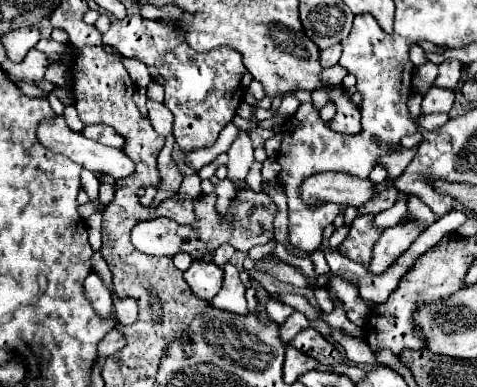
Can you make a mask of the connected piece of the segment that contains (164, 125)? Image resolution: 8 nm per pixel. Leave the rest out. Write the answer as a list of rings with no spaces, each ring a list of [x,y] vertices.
[[[147,101],[147,111],[149,111],[151,125],[155,125],[155,131],[161,137],[167,137],[171,133],[171,125],[173,125],[173,117],[171,117],[171,111],[167,109],[167,105],[157,103],[157,101]]]

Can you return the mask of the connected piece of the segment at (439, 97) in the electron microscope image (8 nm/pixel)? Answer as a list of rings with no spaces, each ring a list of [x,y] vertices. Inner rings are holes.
[[[431,87],[431,91],[423,97],[421,103],[421,113],[429,115],[429,113],[449,113],[455,101],[455,93],[449,89],[439,89],[439,87]]]

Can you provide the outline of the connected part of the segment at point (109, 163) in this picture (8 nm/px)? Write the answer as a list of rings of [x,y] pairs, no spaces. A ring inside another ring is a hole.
[[[55,115],[55,117],[47,119],[47,121],[41,121],[39,127],[37,127],[37,137],[39,137],[39,143],[41,143],[43,147],[47,147],[47,149],[51,149],[51,151],[55,151],[55,153],[63,153],[63,155],[67,155],[71,161],[75,161],[75,163],[79,163],[79,165],[83,165],[85,169],[91,169],[91,171],[95,171],[95,173],[97,173],[97,171],[103,171],[103,173],[109,173],[109,175],[115,177],[115,179],[121,179],[121,177],[131,175],[133,169],[135,169],[133,161],[123,153],[123,149],[107,147],[107,145],[101,145],[101,143],[97,143],[97,141],[91,141],[91,139],[83,137],[81,133],[73,131],[73,129],[65,123],[65,119],[63,119],[61,115]]]

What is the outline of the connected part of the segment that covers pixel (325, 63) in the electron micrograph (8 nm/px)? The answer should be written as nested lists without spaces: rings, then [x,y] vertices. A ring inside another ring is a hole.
[[[333,45],[333,47],[325,49],[325,51],[321,51],[319,63],[321,63],[321,67],[327,69],[327,67],[337,65],[339,63],[339,57],[341,57],[341,45]]]

